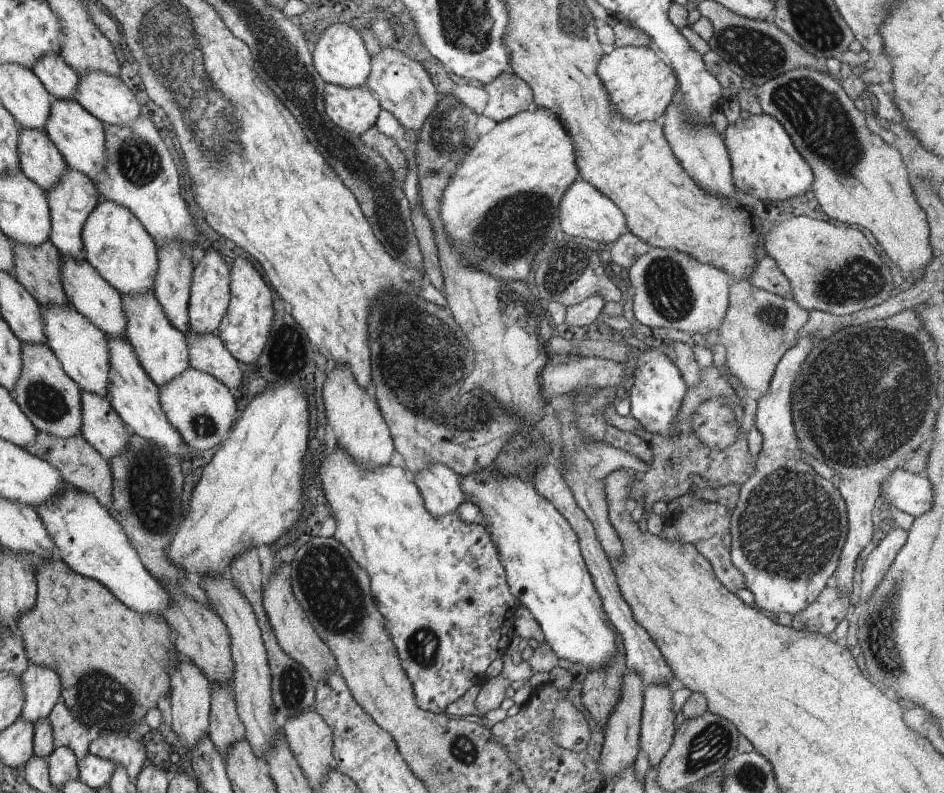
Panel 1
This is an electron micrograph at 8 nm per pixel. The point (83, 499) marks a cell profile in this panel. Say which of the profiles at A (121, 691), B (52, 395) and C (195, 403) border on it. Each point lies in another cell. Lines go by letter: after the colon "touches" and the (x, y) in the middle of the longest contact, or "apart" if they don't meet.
A: touches (108, 590)
B: apart
C: apart

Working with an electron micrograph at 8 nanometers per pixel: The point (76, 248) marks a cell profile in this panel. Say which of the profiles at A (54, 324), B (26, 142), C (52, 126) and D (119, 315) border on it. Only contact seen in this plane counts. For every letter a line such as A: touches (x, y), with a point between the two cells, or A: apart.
A: apart
B: touches (58, 180)
C: touches (82, 172)
D: touches (73, 257)

